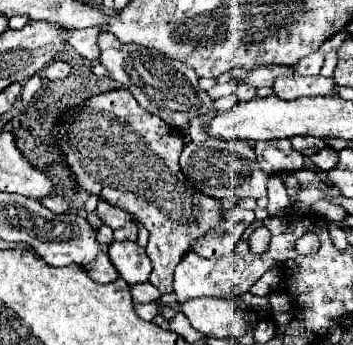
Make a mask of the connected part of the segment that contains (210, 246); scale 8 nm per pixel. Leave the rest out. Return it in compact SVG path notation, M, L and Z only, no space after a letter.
M238 205L232 207L226 213L222 225L214 233L202 237L200 241L194 241L192 251L196 251L202 257L222 257L222 255L232 253L238 239L254 223L254 219L256 219L254 211L242 209Z

